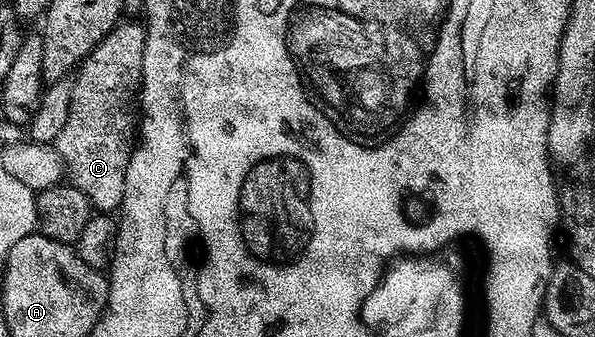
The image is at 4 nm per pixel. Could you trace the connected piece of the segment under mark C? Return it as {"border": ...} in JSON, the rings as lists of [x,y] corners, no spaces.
{"border":[[[119,22],[111,30],[111,34],[107,34],[99,42],[99,46],[95,46],[91,50],[91,54],[85,61],[76,69],[75,77],[72,81],[73,97],[71,98],[71,110],[67,114],[67,122],[63,126],[63,130],[59,130],[59,138],[55,142],[57,152],[63,158],[65,170],[68,179],[79,190],[83,190],[83,194],[87,194],[90,204],[94,209],[100,210],[105,214],[113,214],[120,209],[121,199],[125,193],[125,179],[127,178],[127,166],[129,159],[135,147],[135,129],[139,124],[139,97],[141,94],[141,67],[143,66],[143,50],[145,49],[145,25],[141,22]]]}

